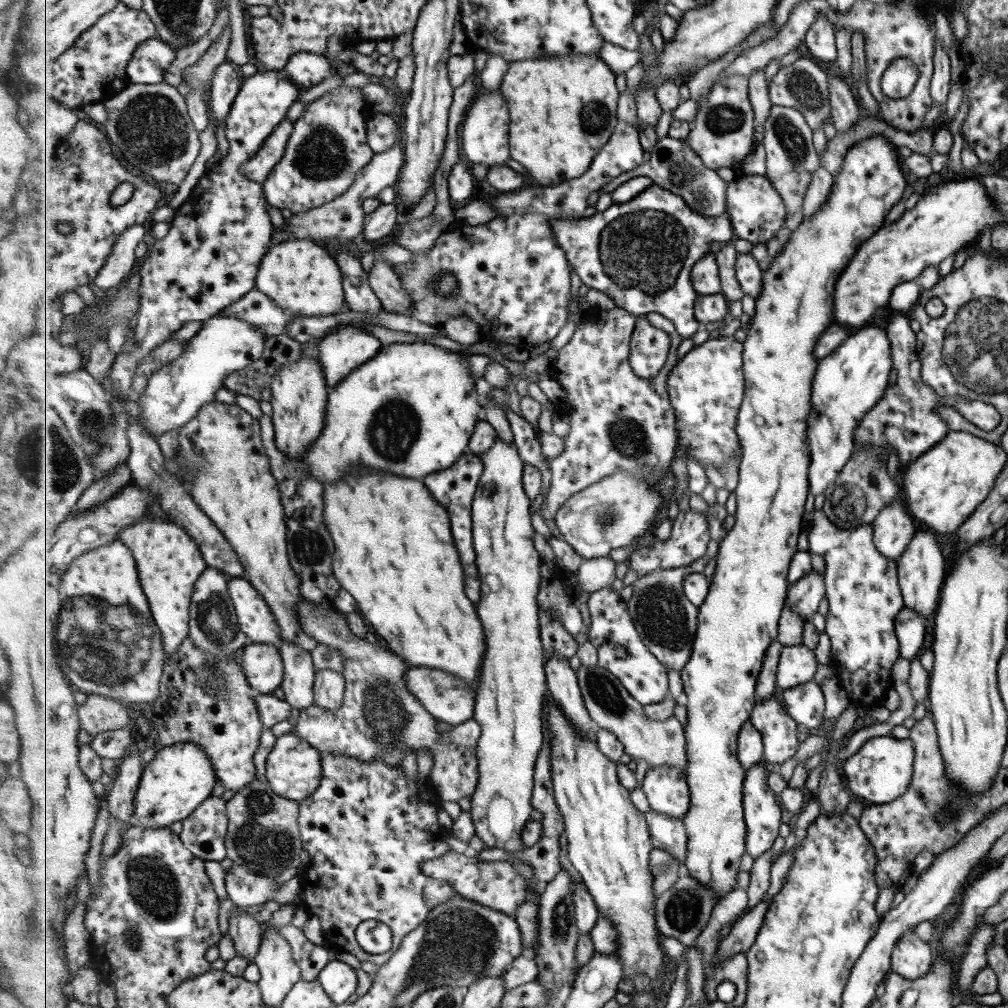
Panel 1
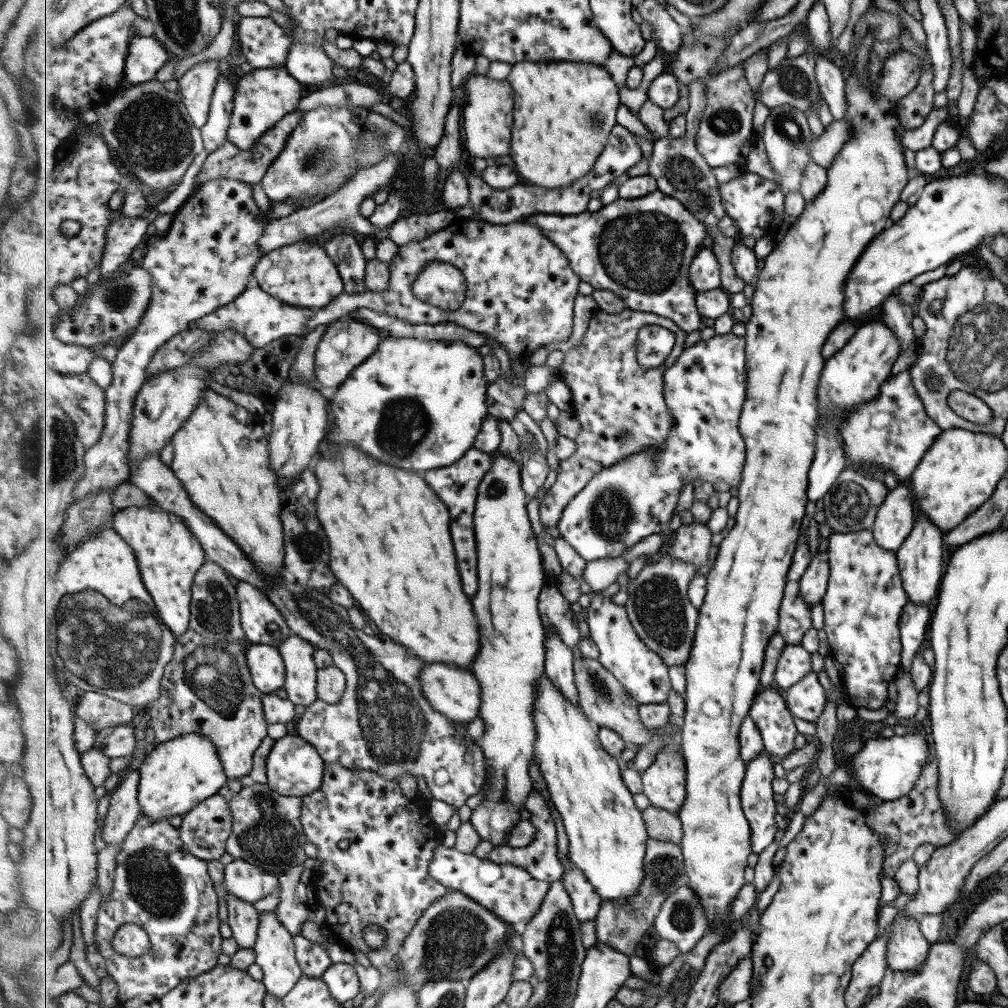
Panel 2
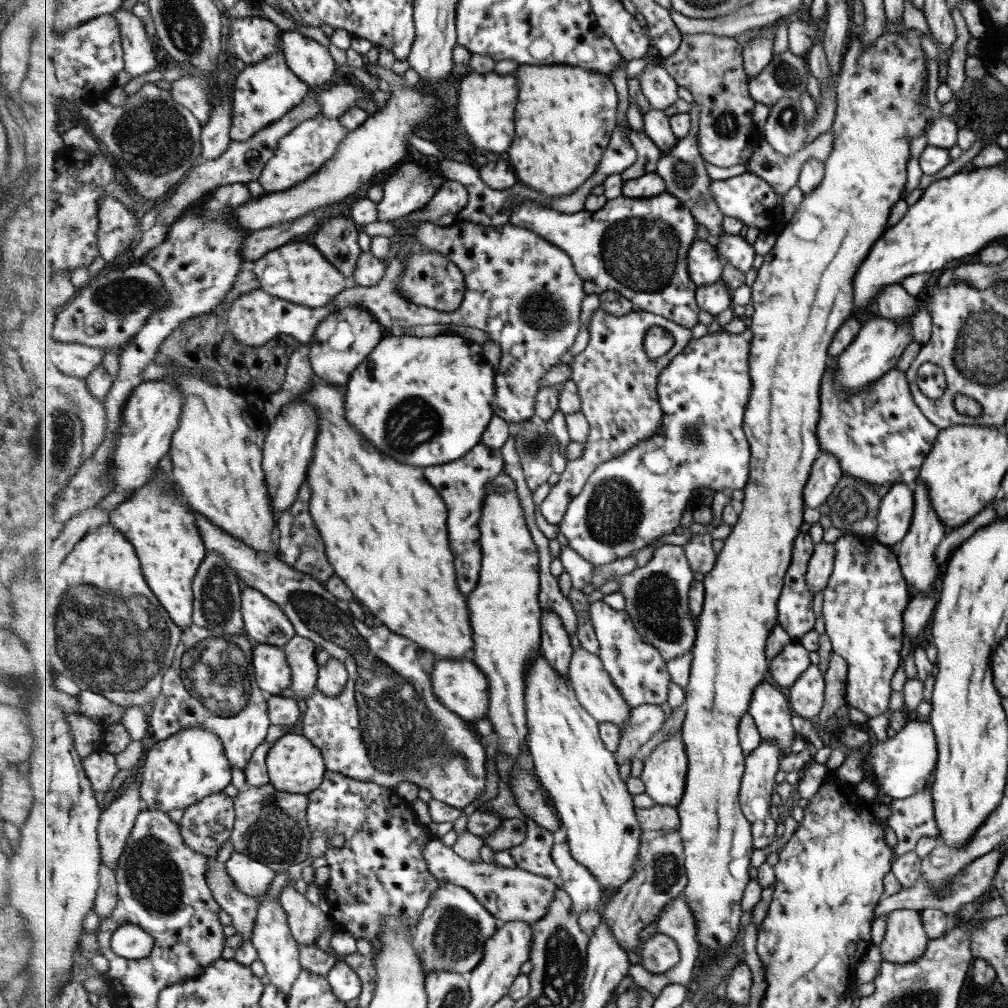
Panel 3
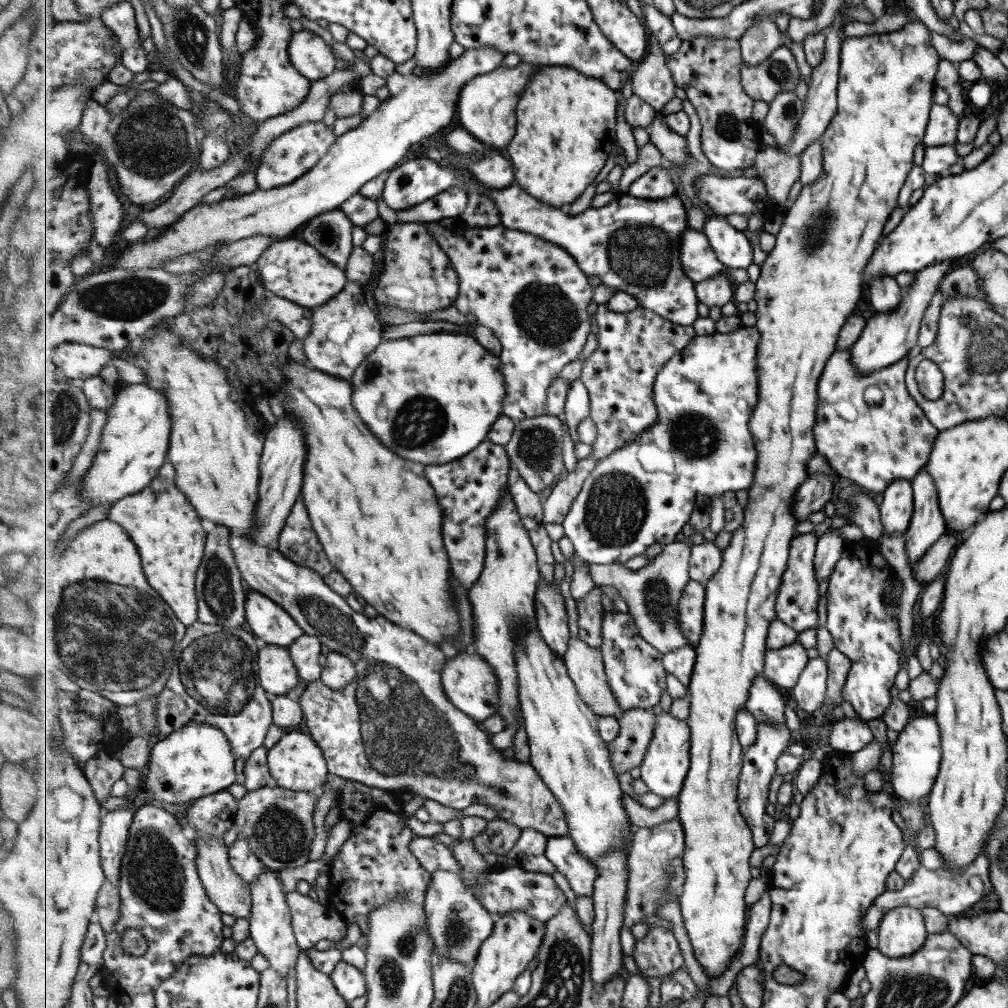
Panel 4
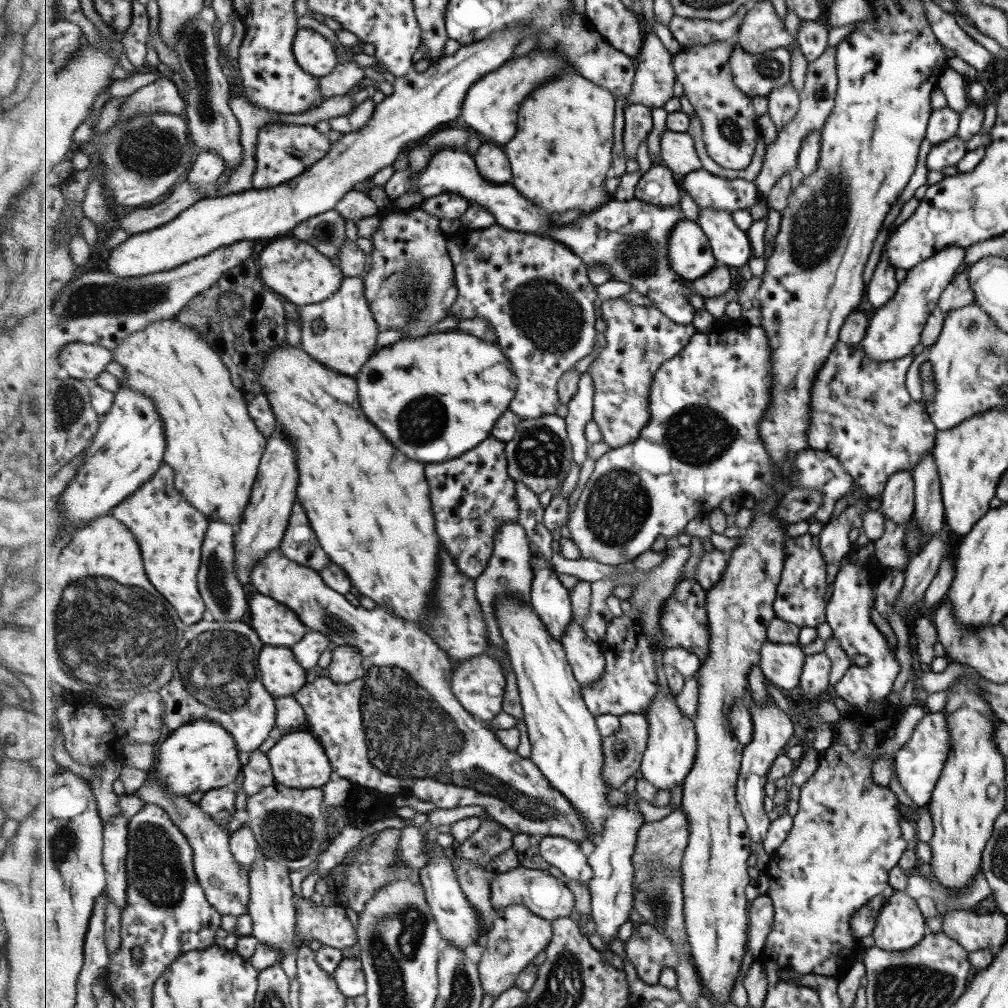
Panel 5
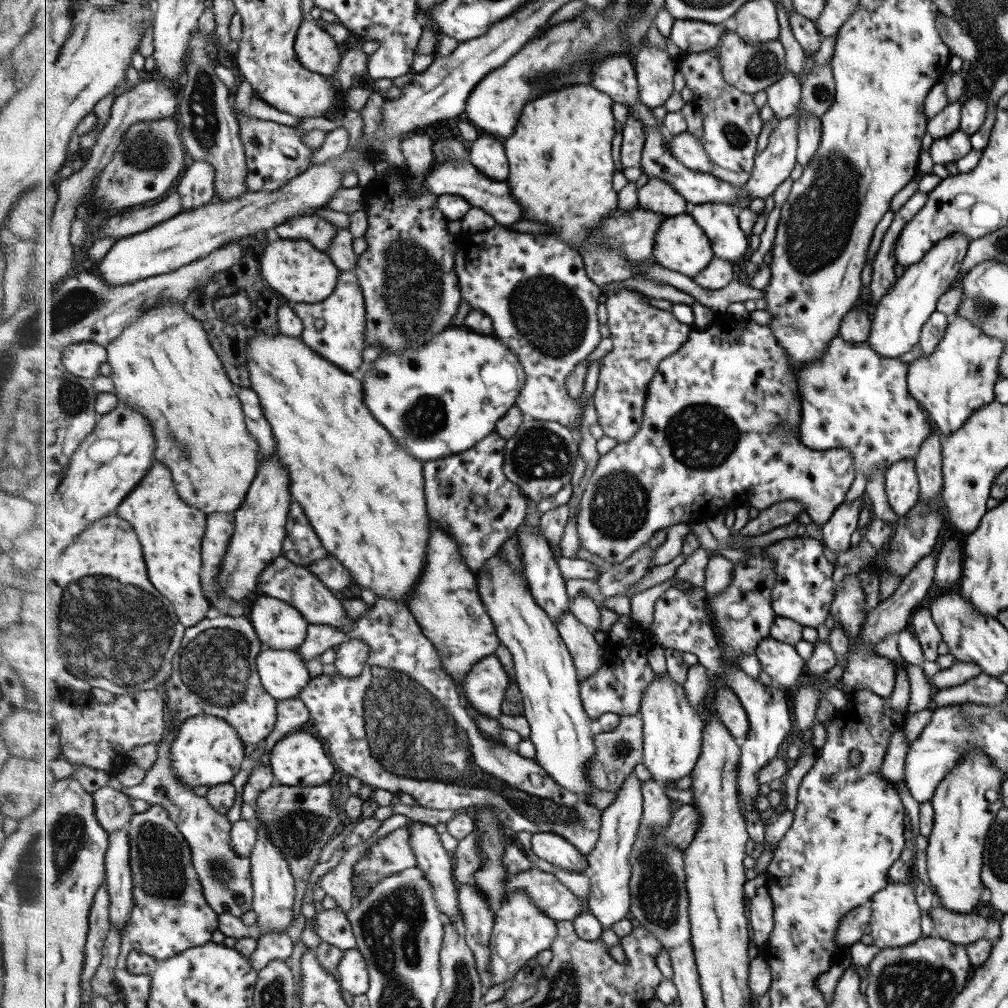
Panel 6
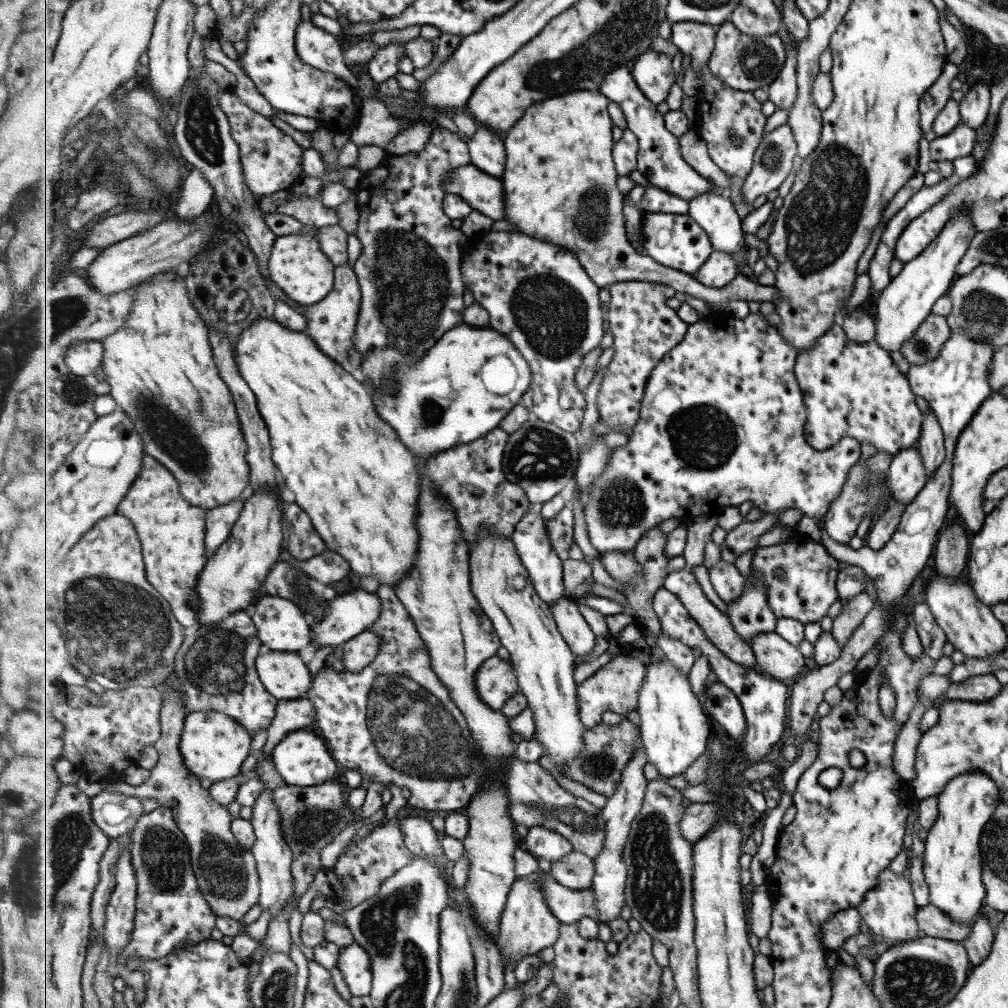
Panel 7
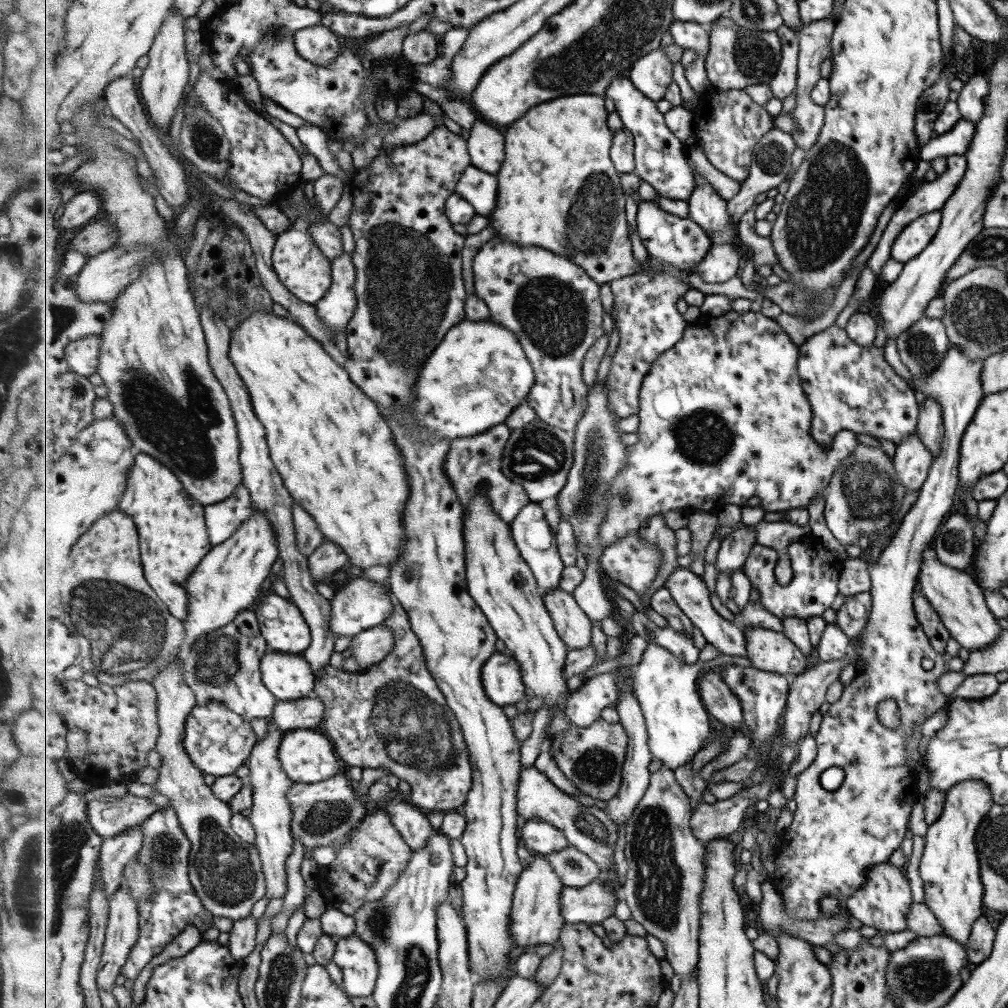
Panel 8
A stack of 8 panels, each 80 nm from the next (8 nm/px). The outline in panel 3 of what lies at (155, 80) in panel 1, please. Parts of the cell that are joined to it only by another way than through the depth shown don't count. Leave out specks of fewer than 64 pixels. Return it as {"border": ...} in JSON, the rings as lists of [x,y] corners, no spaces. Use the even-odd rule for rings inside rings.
{"border":[[[125,6],[113,13],[113,17],[119,20],[118,23],[122,29],[126,72],[135,77],[157,70],[160,65],[156,55],[159,45],[156,40],[151,42],[147,38],[145,24],[141,18],[137,18],[131,10],[125,10]]]}

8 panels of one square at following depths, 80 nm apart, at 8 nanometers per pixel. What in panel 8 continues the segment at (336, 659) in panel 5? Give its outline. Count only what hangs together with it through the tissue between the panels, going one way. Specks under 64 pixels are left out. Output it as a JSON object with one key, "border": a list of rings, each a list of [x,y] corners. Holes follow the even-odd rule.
{"border":[[[377,625],[355,635],[349,644],[351,657],[359,661],[361,670],[386,659],[395,648],[396,634],[387,625]]]}

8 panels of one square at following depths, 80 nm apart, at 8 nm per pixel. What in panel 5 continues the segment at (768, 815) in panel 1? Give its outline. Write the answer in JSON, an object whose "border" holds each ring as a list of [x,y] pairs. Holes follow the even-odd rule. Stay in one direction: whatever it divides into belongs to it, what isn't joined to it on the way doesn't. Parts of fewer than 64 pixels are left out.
{"border":[[[747,690],[747,697],[750,702],[751,715],[755,722],[755,736],[753,740],[744,746],[742,759],[742,771],[738,776],[738,801],[742,806],[744,817],[749,826],[750,836],[755,842],[761,843],[766,841],[770,832],[771,822],[767,812],[765,812],[765,784],[769,781],[769,775],[778,761],[778,757],[783,755],[783,748],[789,744],[789,740],[795,735],[795,724],[789,718],[787,712],[779,709],[775,702],[769,706],[757,706],[753,704],[753,695],[751,690]]]}

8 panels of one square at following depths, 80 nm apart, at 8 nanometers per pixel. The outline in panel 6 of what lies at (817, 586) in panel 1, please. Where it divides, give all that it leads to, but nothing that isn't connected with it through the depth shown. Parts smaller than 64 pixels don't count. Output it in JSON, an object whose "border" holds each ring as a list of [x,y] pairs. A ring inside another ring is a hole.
{"border":[[[861,496],[850,502],[841,501],[830,520],[819,526],[825,546],[836,554],[847,550],[850,547],[849,536],[860,525],[869,508]]]}

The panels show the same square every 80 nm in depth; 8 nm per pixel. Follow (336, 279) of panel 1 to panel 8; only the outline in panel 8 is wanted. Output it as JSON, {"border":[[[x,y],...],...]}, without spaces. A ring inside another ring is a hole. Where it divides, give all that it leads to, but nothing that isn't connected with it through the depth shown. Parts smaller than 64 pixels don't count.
{"border":[[[297,219],[287,232],[278,235],[272,260],[275,273],[287,289],[303,302],[316,305],[331,289],[334,276],[332,275],[332,261],[315,243],[310,228],[310,222]]]}

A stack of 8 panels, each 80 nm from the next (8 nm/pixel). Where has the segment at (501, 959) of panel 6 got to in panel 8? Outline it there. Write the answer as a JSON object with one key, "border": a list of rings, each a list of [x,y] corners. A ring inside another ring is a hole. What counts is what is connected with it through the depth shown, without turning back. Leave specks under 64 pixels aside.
{"border":[[[543,855],[533,856],[531,864],[524,869],[516,887],[514,910],[512,910],[512,937],[516,946],[527,946],[527,952],[538,944],[555,944],[562,936],[566,918],[562,909],[562,892],[566,884],[554,869],[551,861]]]}

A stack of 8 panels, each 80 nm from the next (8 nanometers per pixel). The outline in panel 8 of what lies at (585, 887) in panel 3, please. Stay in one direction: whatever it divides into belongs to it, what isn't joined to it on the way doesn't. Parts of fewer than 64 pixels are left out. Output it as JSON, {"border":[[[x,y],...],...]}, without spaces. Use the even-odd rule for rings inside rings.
{"border":[[[532,818],[528,821],[521,828],[521,841],[533,855],[547,856],[571,845],[565,834],[553,824],[545,822],[544,818]]]}

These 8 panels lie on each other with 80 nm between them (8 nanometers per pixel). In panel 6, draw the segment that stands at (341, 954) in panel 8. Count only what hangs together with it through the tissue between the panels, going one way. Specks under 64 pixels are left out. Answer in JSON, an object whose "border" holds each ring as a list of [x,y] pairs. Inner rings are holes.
{"border":[[[359,949],[344,951],[337,976],[342,988],[351,995],[361,996],[369,990],[369,970],[366,958]]]}

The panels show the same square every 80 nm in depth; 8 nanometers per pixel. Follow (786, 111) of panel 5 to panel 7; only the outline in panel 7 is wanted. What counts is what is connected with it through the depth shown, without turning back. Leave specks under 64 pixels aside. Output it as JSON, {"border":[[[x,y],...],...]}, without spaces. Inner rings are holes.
{"border":[[[781,27],[778,35],[785,43],[788,57],[781,74],[767,87],[770,100],[780,108],[791,110],[798,97],[798,50],[799,41],[790,33],[788,27]]]}

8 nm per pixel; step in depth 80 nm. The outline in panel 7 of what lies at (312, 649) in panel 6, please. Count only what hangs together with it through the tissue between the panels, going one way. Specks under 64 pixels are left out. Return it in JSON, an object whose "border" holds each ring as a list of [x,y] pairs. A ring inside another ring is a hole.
{"border":[[[359,587],[348,593],[336,595],[330,601],[330,613],[324,618],[324,621],[312,625],[312,644],[317,649],[329,645],[342,646],[354,636],[367,631],[368,626],[371,626],[381,616],[381,613],[382,602],[378,592],[367,592],[367,590]]]}

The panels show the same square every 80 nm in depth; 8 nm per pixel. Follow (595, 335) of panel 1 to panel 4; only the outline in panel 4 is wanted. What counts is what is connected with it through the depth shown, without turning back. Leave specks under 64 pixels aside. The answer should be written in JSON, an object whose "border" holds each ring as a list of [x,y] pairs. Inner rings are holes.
{"border":[[[606,302],[598,305],[594,321],[599,328],[598,346],[585,359],[579,378],[589,389],[591,397],[590,418],[597,428],[594,454],[591,458],[578,460],[575,471],[565,474],[553,486],[544,500],[544,522],[547,525],[563,524],[574,499],[582,493],[587,477],[602,458],[634,443],[658,422],[658,406],[654,401],[658,372],[678,353],[687,349],[697,335],[692,325],[675,324],[654,310],[641,306],[631,312],[615,312]]]}

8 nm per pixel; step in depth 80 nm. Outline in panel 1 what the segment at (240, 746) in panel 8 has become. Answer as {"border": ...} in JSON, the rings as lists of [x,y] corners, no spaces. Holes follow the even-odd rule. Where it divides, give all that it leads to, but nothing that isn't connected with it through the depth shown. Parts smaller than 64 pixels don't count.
{"border":[[[183,743],[163,747],[156,753],[154,759],[146,764],[138,796],[135,799],[135,822],[133,824],[143,826],[147,830],[157,830],[157,828],[167,828],[173,822],[183,822],[184,818],[190,817],[198,809],[198,806],[201,806],[213,794],[217,782],[218,776],[211,764],[211,758],[207,756],[207,752],[200,744]]]}

